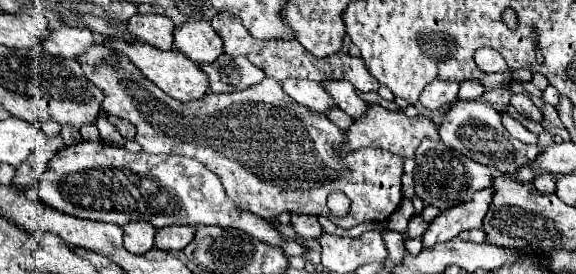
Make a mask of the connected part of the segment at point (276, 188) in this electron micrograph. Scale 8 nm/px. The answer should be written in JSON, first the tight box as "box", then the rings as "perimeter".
{"box":[80,43,402,229],"perimeter":[[[96,43],[80,57],[80,65],[86,77],[104,93],[102,109],[106,113],[120,115],[122,119],[128,119],[136,125],[136,141],[142,145],[142,151],[176,153],[202,161],[212,173],[220,177],[226,195],[240,211],[250,211],[266,219],[274,219],[282,211],[328,217],[328,193],[348,191],[352,211],[346,217],[334,217],[332,221],[342,229],[350,229],[358,223],[388,219],[402,201],[402,157],[396,157],[396,153],[384,149],[356,149],[354,153],[344,153],[342,157],[338,157],[336,149],[342,149],[342,145],[346,145],[346,131],[334,125],[322,113],[314,113],[312,109],[290,101],[280,83],[270,77],[264,77],[264,81],[244,91],[220,95],[206,93],[206,97],[202,99],[180,103],[172,97],[166,97],[166,93],[150,83],[126,57],[114,55],[100,43]]]}

